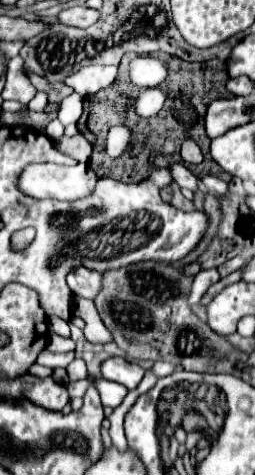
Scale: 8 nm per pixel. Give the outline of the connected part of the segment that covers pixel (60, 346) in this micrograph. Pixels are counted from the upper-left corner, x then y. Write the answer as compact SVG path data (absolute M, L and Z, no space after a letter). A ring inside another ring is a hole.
M56 337L56 341L54 341L54 345L50 347L46 347L48 351L52 351L52 353L68 353L68 351L74 351L74 341L72 339L64 339L64 337Z

